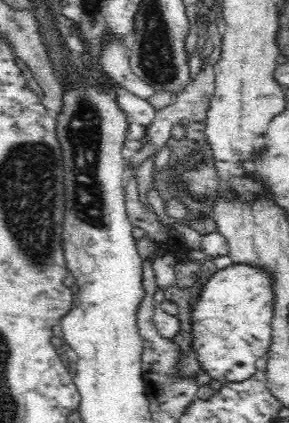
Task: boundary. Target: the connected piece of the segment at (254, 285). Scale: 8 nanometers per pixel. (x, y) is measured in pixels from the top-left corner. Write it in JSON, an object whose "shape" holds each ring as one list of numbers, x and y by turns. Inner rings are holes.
{"shape":[[230,265,217,269,200,286,196,302,190,306,190,348,192,356,212,380,221,383,246,381,257,370,254,362,263,357,270,340,272,295,264,271,250,265]]}

